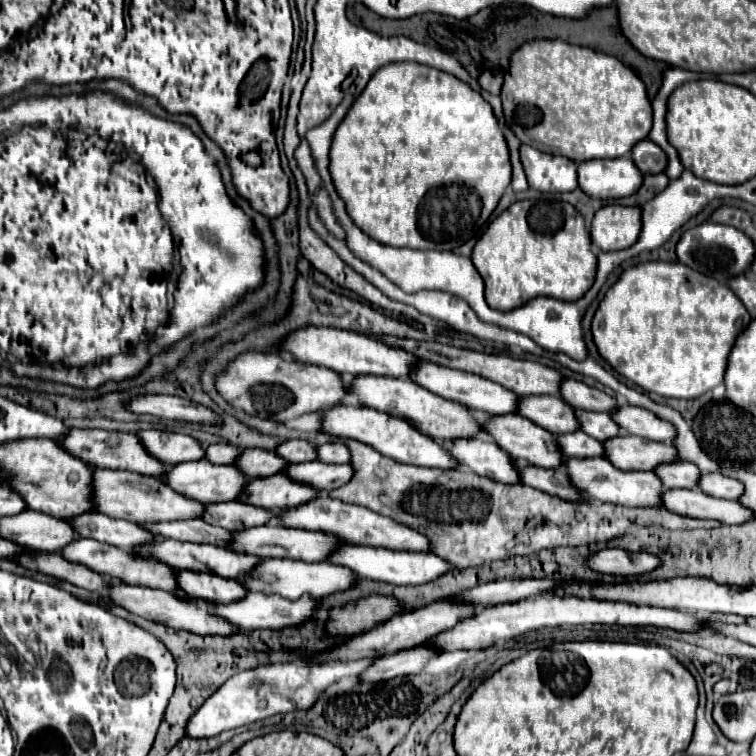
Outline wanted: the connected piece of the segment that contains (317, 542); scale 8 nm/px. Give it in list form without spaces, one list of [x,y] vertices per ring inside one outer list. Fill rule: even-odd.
[[[269,523],[269,525],[245,529],[245,531],[233,531],[233,541],[231,541],[229,549],[235,553],[249,553],[259,559],[287,557],[287,559],[301,559],[301,561],[313,563],[313,561],[325,561],[327,555],[339,545],[343,545],[343,541],[333,535],[309,533],[303,529],[281,529],[277,523]]]

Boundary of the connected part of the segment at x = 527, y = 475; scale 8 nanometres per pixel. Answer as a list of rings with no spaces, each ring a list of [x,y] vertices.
[[[513,461],[513,467],[517,469],[521,483],[541,489],[545,493],[557,493],[557,497],[565,497],[565,501],[583,501],[583,495],[577,493],[577,489],[573,489],[573,485],[569,485],[565,473],[561,469],[543,469],[543,467],[519,467]]]

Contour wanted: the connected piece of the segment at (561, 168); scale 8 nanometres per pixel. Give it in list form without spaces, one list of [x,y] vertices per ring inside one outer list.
[[[529,145],[519,147],[519,157],[531,189],[543,193],[563,193],[577,187],[577,169],[567,157],[547,155]]]

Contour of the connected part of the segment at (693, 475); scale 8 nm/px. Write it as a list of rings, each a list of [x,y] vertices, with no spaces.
[[[675,459],[671,463],[659,463],[653,469],[653,473],[661,479],[663,489],[677,489],[677,487],[683,487],[683,485],[695,487],[697,477],[701,475],[701,471],[693,463],[681,461],[681,459]]]

